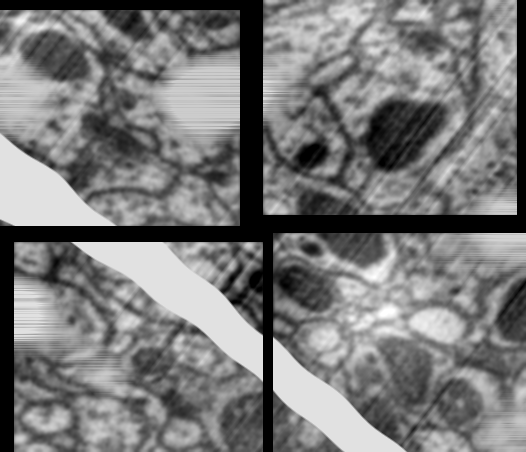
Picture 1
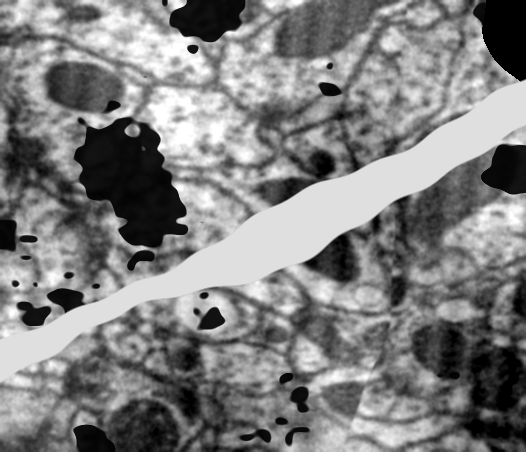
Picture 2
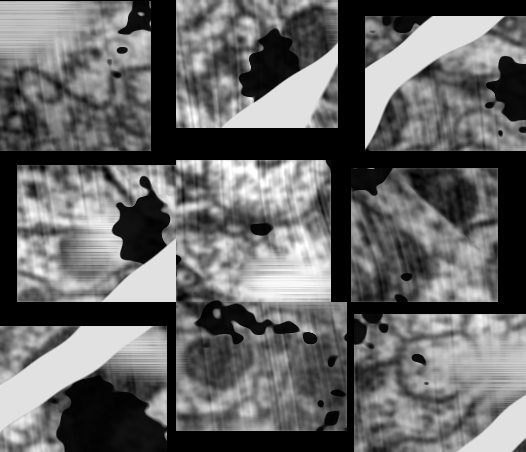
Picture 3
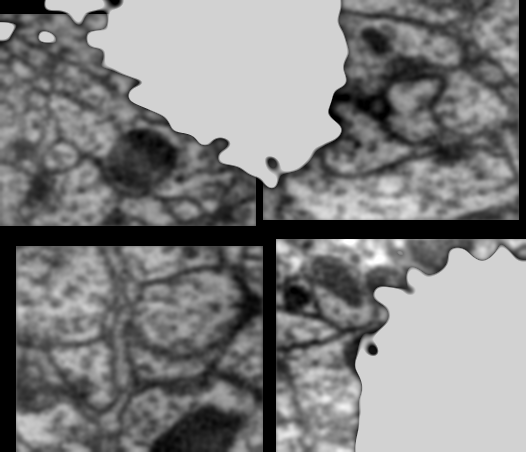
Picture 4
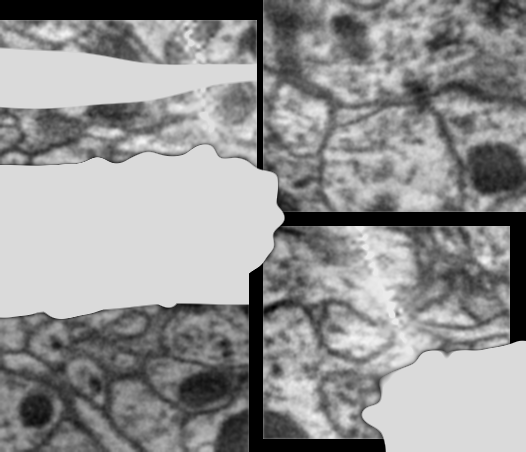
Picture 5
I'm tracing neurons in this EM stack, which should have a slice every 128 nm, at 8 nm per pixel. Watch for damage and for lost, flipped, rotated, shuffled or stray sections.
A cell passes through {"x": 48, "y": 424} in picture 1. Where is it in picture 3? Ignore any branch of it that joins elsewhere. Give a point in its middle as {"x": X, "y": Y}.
{"x": 247, "y": 33}

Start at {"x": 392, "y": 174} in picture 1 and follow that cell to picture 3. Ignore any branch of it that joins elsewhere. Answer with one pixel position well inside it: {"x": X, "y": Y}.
{"x": 390, "y": 413}

